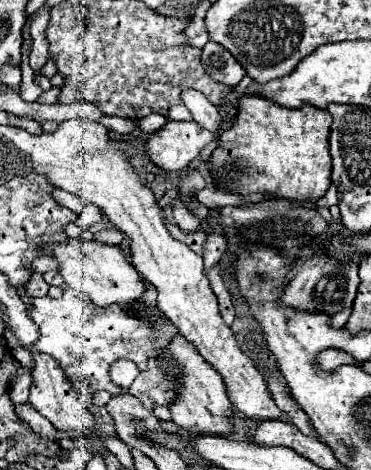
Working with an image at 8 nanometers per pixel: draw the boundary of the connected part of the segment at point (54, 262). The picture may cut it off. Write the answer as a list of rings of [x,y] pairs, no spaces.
[[[39,256],[39,258],[35,260],[33,268],[35,268],[35,272],[39,272],[39,274],[45,274],[47,270],[59,268],[59,260],[57,260],[57,258],[53,258],[53,256]]]

